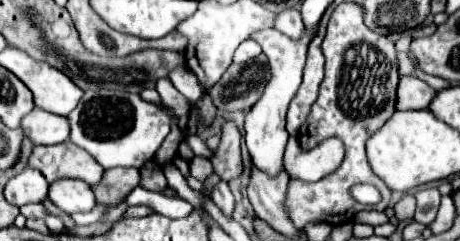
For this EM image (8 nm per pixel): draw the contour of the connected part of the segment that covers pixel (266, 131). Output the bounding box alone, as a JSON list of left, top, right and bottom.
[245,30,311,176]

